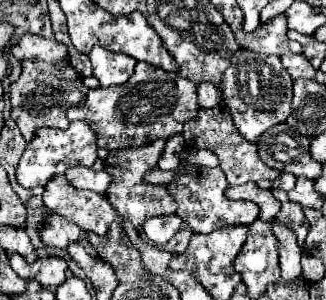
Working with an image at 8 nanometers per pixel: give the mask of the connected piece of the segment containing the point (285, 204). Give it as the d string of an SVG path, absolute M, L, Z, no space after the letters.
M272 189L272 193L282 203L282 209L278 211L276 219L282 221L286 227L290 227L298 235L298 245L302 247L304 239L308 235L308 223L306 223L306 217L302 213L302 205L290 201L288 195L286 195L286 191L282 191L282 189Z

